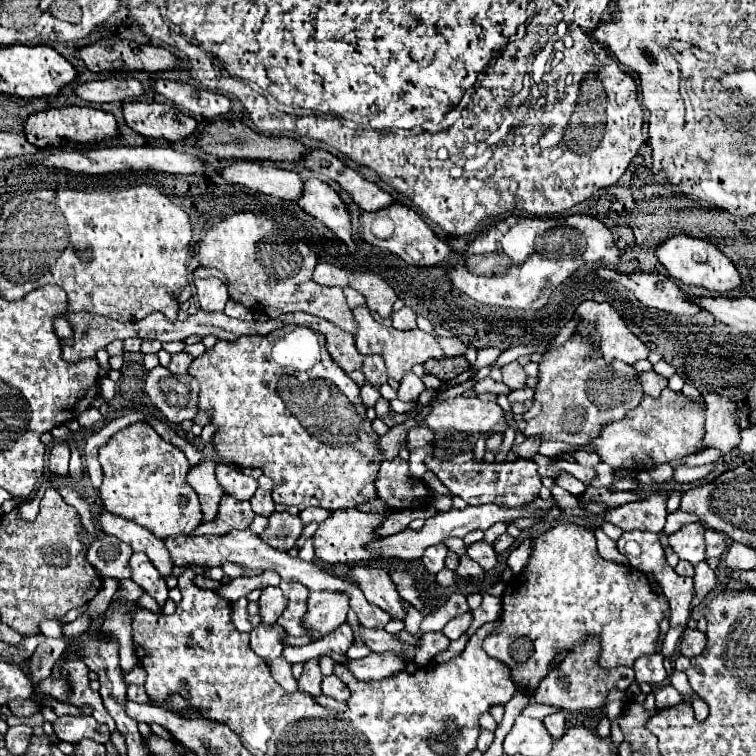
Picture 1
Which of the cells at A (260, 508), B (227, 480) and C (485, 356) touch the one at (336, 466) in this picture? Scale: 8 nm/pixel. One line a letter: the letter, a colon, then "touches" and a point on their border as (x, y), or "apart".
A: touches (272, 487)
B: touches (232, 465)
C: apart

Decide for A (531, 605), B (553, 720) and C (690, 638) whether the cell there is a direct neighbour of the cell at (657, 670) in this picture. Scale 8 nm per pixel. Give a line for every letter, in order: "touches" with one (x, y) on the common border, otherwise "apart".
A: touches (642, 656)
B: apart
C: apart

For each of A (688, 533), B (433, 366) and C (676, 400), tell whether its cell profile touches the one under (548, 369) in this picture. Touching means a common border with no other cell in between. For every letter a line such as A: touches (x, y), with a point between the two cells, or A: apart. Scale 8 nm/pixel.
A: apart
B: apart
C: touches (608, 423)

